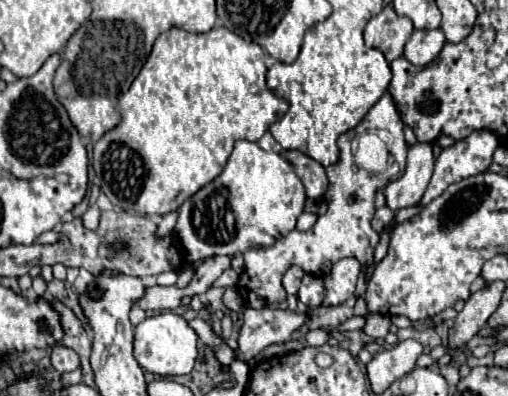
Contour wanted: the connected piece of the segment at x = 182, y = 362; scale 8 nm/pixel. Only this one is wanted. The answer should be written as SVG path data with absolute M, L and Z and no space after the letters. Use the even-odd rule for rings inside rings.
M162 312L150 316L134 328L134 358L138 364L158 376L182 376L190 374L198 356L198 334L190 324L174 312Z

